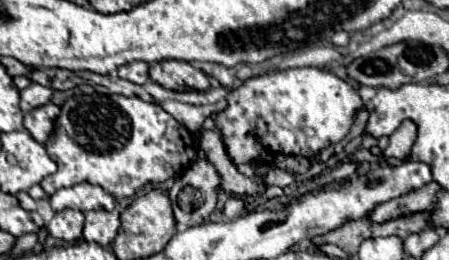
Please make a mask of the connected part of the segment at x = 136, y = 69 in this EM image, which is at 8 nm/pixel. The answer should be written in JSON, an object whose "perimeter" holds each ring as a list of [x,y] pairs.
{"perimeter":[[[132,62],[118,68],[118,78],[130,80],[134,84],[148,82],[148,64],[146,62]]]}

